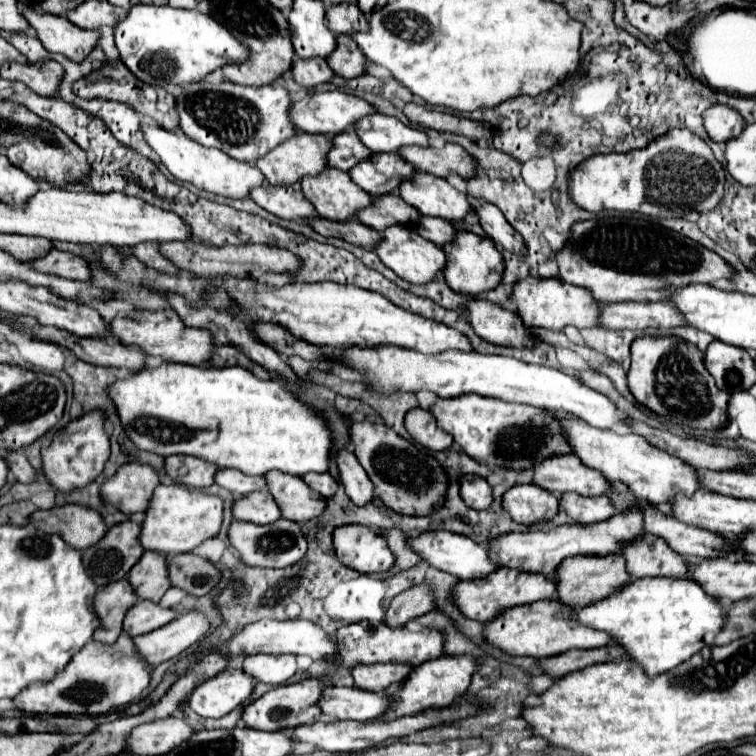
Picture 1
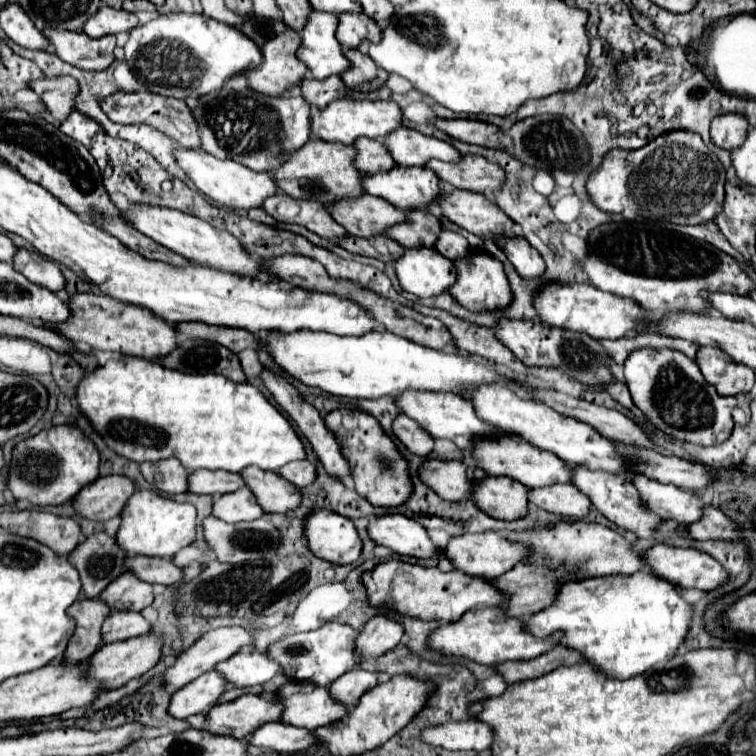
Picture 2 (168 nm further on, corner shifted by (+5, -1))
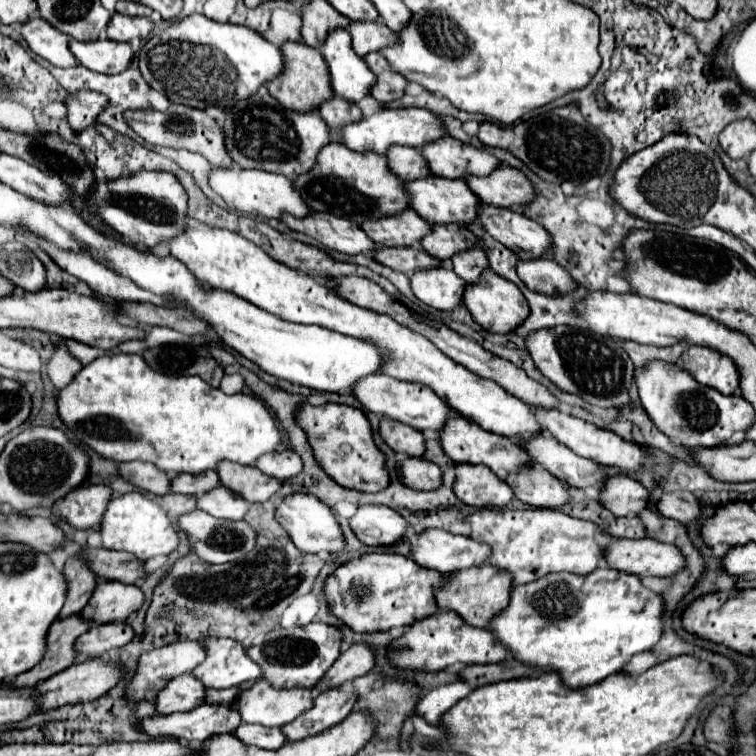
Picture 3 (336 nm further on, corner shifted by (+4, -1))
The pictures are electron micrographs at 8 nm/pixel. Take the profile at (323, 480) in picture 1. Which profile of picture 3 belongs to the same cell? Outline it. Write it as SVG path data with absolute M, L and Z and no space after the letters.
M283 446L283 450L277 450L275 454L263 454L263 458L259 458L259 462L255 462L255 466L267 476L285 480L285 478L297 476L303 468L303 462L293 450Z

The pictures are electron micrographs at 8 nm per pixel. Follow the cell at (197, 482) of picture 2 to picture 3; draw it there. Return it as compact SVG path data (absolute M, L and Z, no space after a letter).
M207 470L201 474L177 474L171 480L171 492L177 494L191 494L191 496L203 496L207 490L213 490L219 486L219 476L215 470Z

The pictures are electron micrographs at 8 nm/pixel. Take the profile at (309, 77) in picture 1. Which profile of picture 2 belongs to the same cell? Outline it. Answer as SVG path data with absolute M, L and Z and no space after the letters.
M330 76L324 80L304 78L300 82L300 88L302 88L302 96L318 108L324 108L332 100L344 98L344 94L346 94L346 86L338 76Z

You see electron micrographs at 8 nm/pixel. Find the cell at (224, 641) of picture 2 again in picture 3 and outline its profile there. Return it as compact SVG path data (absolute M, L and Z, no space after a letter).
M187 640L187 642L175 642L175 644L167 644L163 648L155 648L149 652L143 652L139 656L137 662L137 670L131 676L129 684L125 686L125 698L131 702L141 702L141 700L153 700L157 696L157 692L175 676L181 674L189 674L193 672L193 668L203 662L205 658L205 650L203 644L199 640Z

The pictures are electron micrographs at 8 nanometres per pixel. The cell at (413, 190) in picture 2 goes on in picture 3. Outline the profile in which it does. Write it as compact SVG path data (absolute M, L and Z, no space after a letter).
M429 176L415 182L407 182L407 190L411 192L411 208L431 224L473 224L479 212L479 198L465 184L465 180L449 180L443 176Z

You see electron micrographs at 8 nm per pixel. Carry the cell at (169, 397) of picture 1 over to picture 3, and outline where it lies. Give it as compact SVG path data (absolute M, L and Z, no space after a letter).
M105 354L95 358L93 362L85 364L75 378L57 392L57 412L59 418L67 424L67 428L77 436L79 442L87 444L89 448L93 448L99 456L107 458L107 460L115 460L115 462L131 462L131 460L141 460L141 462L151 462L155 466L159 466L159 470L167 472L167 474L181 474L181 472L189 472L189 474L199 474L203 470L215 470L217 464L221 460L229 460L229 462L237 462L237 464L255 464L255 460L265 454L265 452L275 452L279 442L281 442L281 434L277 430L277 420L273 418L273 414L259 402L259 398L253 398L253 394L233 394L227 396L223 394L219 388L211 388L209 384L205 384L199 376L165 376L159 374L155 370L151 370L141 356L137 354Z

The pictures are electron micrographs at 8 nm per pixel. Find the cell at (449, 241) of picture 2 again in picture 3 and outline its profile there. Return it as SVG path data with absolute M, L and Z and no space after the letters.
M475 248L455 254L455 258L451 258L451 262L453 262L455 274L459 274L467 284L475 284L479 280L479 276L491 268L485 252L475 250Z

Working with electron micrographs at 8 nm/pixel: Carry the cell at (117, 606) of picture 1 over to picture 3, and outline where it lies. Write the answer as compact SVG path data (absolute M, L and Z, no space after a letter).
M79 614L55 620L47 634L47 654L43 656L43 662L37 662L31 670L27 670L27 674L19 674L17 678L13 678L15 686L35 686L71 666L75 662L73 642L87 630L89 622Z

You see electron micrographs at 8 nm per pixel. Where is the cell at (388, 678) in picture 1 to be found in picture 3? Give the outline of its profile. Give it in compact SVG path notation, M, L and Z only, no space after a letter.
M351 684L325 690L315 698L315 706L311 706L307 714L301 714L295 718L295 722L281 726L283 736L287 742L299 742L299 738L315 736L327 728L337 726L349 716L355 700L357 694L351 690Z

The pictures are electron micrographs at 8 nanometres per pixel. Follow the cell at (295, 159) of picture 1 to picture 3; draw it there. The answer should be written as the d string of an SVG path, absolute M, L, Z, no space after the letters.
M339 142L327 144L319 152L315 168L295 180L295 188L313 212L333 212L361 224L369 218L385 218L409 210L405 182L387 170L387 158L375 152L353 152Z

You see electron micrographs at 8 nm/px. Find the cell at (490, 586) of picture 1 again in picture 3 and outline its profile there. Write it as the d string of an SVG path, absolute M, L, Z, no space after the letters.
M363 554L341 564L327 576L323 592L331 604L331 614L337 616L353 632L387 632L397 626L409 626L437 612L435 586L443 574L417 566L409 556L399 554Z

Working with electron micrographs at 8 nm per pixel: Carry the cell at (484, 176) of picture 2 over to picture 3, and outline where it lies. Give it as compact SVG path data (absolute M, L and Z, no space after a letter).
M505 164L489 176L469 176L467 184L481 202L493 204L497 208L523 210L523 206L535 198L531 180L521 170Z

